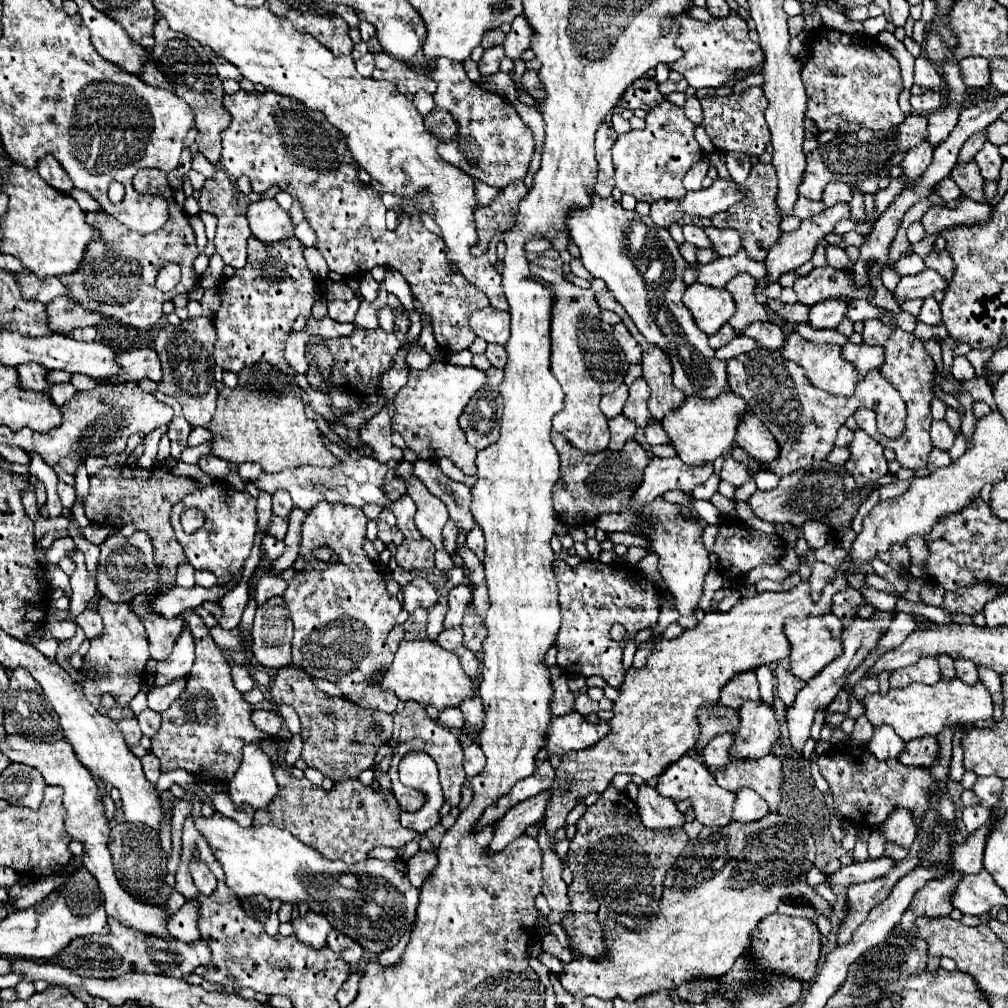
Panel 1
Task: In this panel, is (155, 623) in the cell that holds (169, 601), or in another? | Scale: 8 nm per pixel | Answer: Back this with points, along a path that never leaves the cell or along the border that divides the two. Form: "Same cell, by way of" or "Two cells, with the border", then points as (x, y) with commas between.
Two cells, with the border (162, 590), (159, 593), (159, 597), (155, 597), (151, 601), (155, 611), (169, 619), (181, 615)

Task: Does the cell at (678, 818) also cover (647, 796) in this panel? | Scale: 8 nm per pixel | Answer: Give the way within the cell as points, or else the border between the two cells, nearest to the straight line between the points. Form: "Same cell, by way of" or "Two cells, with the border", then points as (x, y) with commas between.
Same cell, by way of (661, 809)

